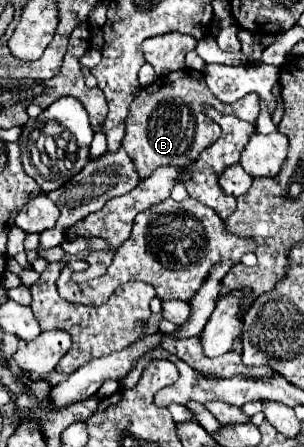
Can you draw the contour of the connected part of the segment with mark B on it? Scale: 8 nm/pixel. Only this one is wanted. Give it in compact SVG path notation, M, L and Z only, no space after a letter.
M183 68L183 70L157 78L151 86L141 90L137 100L133 100L133 104L129 106L129 116L127 116L127 132L125 132L123 150L133 160L139 180L149 178L153 170L159 166L179 166L179 168L189 166L193 160L197 160L197 156L209 144L217 140L217 136L221 134L221 128L215 120L203 114L203 106L211 106L217 112L233 114L239 120L245 120L251 124L257 124L257 116L260 113L259 96L253 92L233 104L219 102L213 96L213 92L207 88L201 72Z

